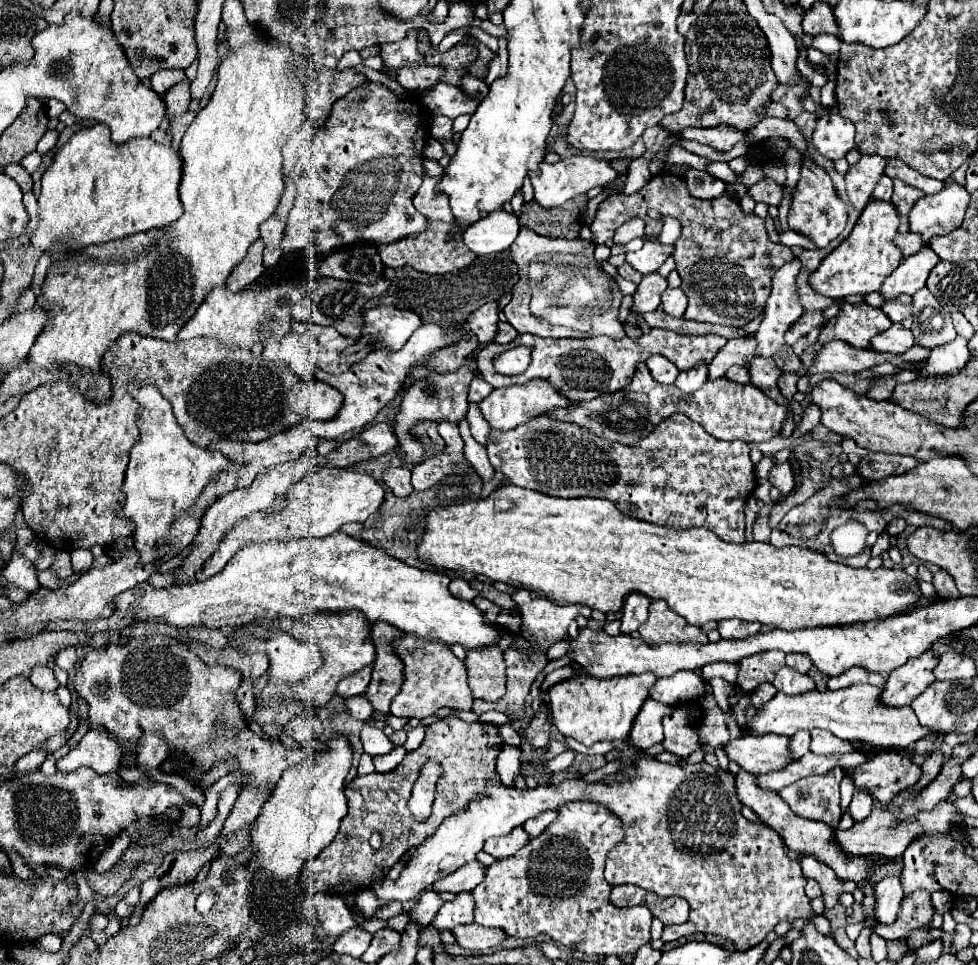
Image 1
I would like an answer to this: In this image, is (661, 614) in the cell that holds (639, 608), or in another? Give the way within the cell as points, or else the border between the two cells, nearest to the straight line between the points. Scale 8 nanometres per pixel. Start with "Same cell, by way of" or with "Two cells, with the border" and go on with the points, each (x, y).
Two cells, with the border (638, 630), (639, 627), (643, 626), (645, 624), (645, 621), (647, 621), (648, 619), (650, 600)

